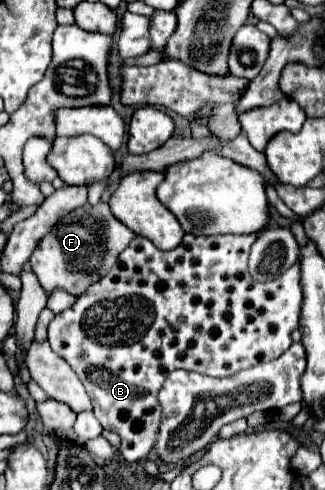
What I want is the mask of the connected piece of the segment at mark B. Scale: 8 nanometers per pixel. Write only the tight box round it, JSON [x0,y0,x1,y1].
[48,235,302,461]

